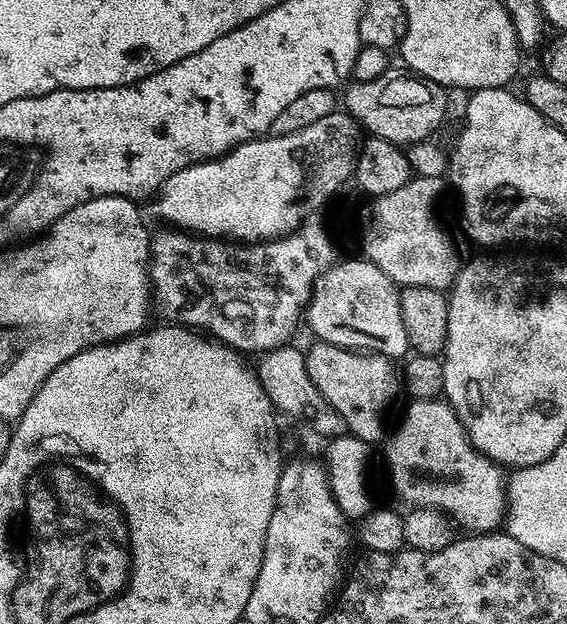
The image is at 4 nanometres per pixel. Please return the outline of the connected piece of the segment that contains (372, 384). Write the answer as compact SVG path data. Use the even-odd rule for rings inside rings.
M322 341L312 344L305 351L307 372L313 385L317 385L321 397L325 397L325 401L329 401L329 405L333 405L333 409L337 409L341 417L345 417L350 434L368 445L382 444L388 430L387 410L390 409L395 394L400 394L401 391L401 375L396 364L387 356L370 351L357 351Z

